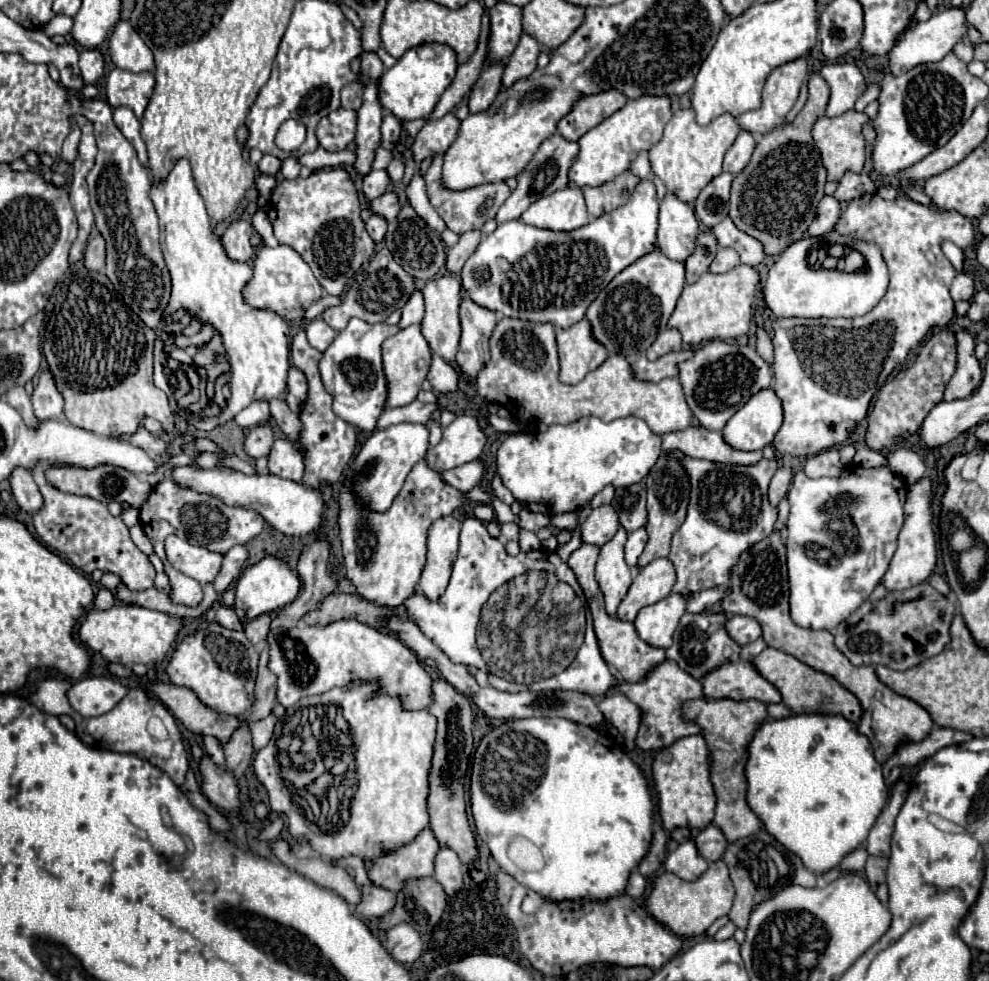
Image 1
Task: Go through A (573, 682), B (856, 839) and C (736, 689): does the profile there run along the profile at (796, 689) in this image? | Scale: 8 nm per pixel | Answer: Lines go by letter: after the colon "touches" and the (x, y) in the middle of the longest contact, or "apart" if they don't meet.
A: apart
B: touches (827, 713)
C: touches (767, 680)

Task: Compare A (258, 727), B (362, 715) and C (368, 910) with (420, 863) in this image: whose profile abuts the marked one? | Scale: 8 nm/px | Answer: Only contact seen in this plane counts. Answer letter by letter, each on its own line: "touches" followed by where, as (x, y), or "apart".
A: apart
B: touches (397, 848)
C: touches (384, 888)

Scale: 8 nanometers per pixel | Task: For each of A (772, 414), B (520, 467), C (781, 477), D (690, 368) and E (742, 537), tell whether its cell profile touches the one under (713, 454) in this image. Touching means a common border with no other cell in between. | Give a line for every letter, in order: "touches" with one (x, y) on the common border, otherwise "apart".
A: touches (735, 448)
B: touches (661, 443)
C: apart
D: touches (707, 428)
E: touches (719, 462)

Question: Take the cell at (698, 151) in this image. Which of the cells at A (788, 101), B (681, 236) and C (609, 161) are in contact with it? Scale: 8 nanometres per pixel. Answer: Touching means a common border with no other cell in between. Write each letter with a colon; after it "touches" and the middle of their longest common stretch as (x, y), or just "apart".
A: touches (738, 124)
B: touches (678, 198)
C: touches (662, 131)

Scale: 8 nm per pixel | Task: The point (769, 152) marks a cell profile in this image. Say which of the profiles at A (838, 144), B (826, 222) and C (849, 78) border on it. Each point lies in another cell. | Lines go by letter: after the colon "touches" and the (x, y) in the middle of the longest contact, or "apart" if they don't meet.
A: touches (818, 149)
B: touches (815, 214)
C: touches (828, 88)

